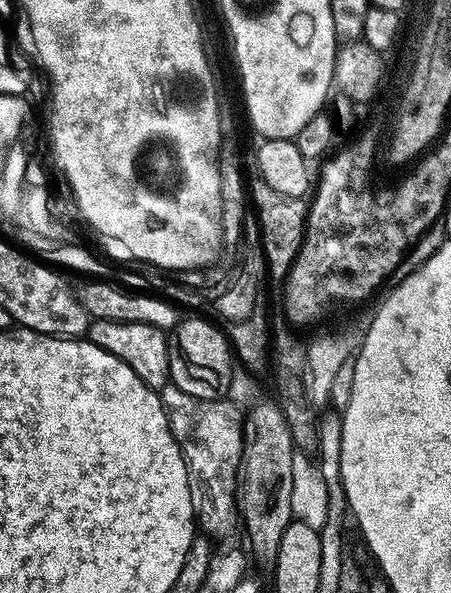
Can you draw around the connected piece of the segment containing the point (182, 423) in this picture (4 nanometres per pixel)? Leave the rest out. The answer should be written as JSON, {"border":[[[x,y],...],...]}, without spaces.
{"border":[[[171,382],[159,389],[159,393],[168,411],[172,437],[178,442],[188,464],[188,485],[192,491],[192,505],[199,531],[209,532],[204,533],[209,537],[227,537],[232,532],[231,528],[238,524],[236,475],[244,445],[241,421],[238,416],[236,420],[231,406],[224,400],[194,398]]]}

